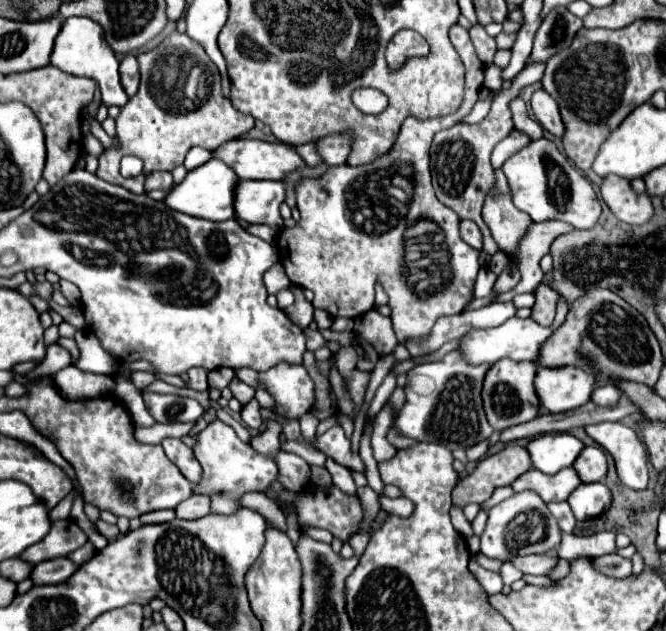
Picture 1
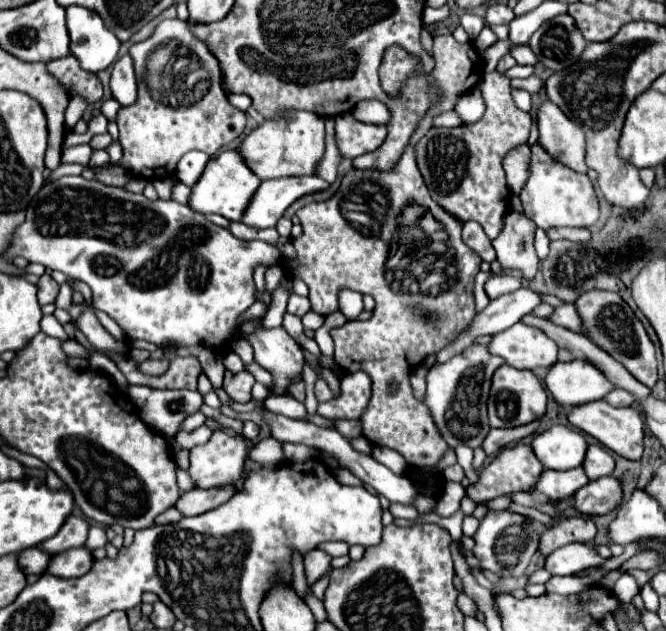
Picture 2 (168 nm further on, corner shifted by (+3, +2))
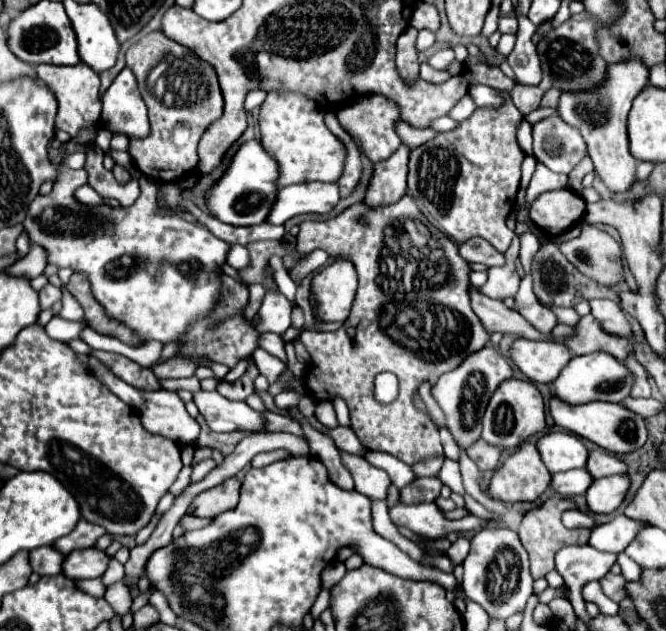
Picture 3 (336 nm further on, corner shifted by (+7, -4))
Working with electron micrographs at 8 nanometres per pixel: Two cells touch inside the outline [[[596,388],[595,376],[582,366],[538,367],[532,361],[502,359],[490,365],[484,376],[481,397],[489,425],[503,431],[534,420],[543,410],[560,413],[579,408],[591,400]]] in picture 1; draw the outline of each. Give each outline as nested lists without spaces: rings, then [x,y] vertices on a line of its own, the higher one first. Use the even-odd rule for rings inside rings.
[[[502,359],[490,365],[484,376],[481,397],[486,418],[494,431],[530,422],[541,414],[542,408],[534,386],[537,370],[538,366],[532,361]]]
[[[582,366],[538,367],[534,386],[541,408],[548,413],[560,413],[590,402],[596,379]]]

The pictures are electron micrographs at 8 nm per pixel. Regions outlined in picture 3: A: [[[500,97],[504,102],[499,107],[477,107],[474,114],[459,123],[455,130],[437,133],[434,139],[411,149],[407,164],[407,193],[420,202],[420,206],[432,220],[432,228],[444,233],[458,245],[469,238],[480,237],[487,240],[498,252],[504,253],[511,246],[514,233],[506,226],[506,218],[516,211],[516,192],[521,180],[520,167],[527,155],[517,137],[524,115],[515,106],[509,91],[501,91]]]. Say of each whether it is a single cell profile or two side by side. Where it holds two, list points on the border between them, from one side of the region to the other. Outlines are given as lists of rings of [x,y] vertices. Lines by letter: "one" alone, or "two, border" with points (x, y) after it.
A: one

